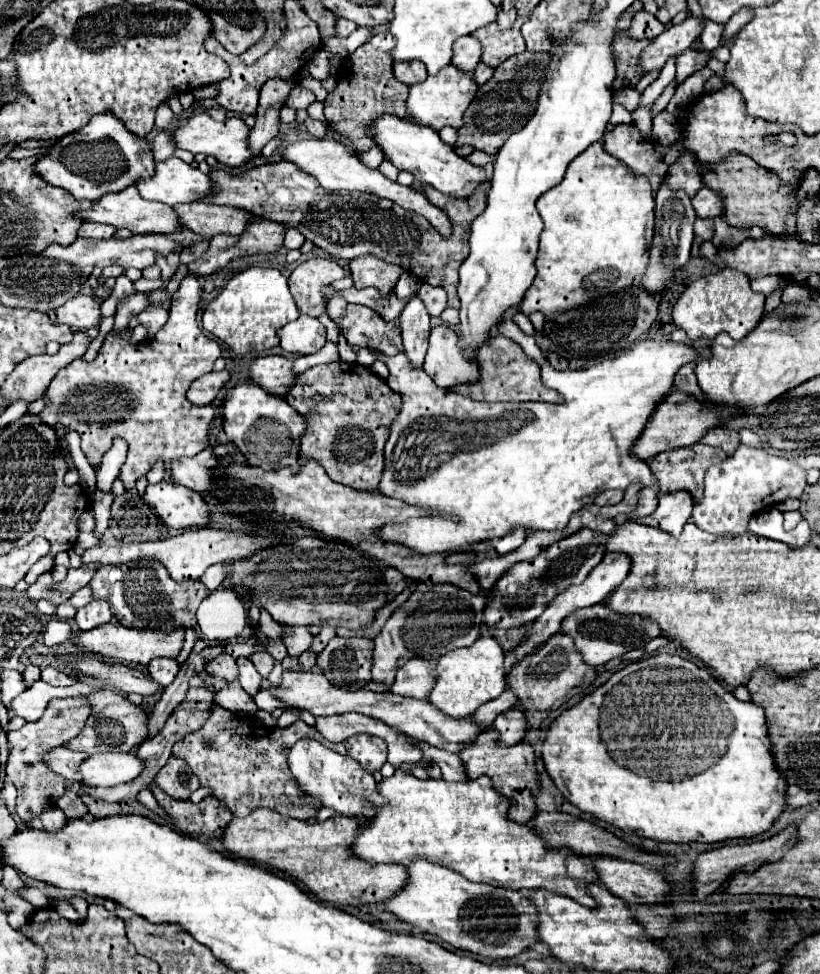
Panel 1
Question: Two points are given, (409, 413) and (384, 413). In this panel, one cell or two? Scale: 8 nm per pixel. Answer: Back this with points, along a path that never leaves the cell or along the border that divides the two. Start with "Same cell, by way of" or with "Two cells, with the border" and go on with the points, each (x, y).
Two cells, with the border (378, 489), (381, 471), (384, 469), (384, 448), (389, 436), (389, 427), (396, 419), (402, 407), (401, 395), (395, 391), (393, 386)

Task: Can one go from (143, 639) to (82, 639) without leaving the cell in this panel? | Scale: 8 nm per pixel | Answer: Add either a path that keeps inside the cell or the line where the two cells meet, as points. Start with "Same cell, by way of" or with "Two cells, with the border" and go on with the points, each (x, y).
Same cell, by way of (113, 637)

